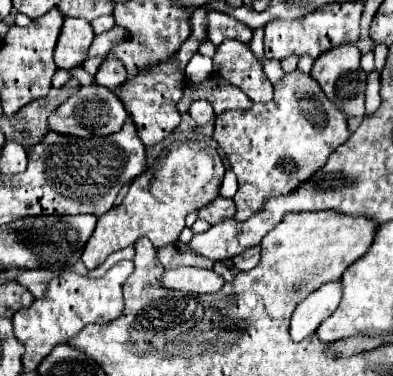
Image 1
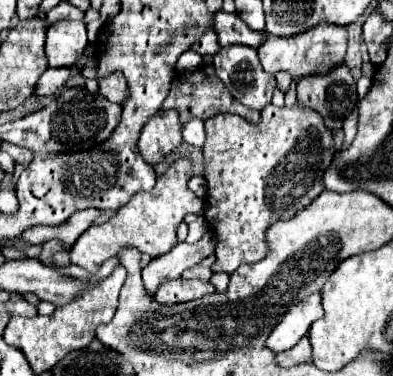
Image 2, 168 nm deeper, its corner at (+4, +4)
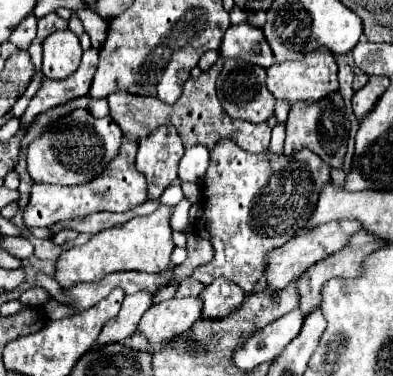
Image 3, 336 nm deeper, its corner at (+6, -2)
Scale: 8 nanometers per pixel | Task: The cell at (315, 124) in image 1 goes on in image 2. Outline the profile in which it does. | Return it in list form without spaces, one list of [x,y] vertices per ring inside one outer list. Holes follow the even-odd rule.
[[[296,102],[292,108],[278,108],[268,104],[262,110],[258,124],[244,120],[234,114],[216,114],[206,120],[206,142],[204,142],[204,162],[208,180],[208,202],[204,202],[204,216],[208,226],[216,230],[216,262],[212,272],[232,274],[240,264],[258,262],[266,256],[266,230],[278,220],[292,218],[298,210],[306,208],[318,194],[322,194],[322,174],[336,154],[334,136],[320,120],[318,112],[312,108],[300,108]]]

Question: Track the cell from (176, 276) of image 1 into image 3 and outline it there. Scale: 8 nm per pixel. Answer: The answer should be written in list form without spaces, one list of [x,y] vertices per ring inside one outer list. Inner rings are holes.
[[[170,298],[150,306],[138,324],[138,332],[150,342],[150,348],[162,350],[174,338],[186,334],[202,312],[200,298]]]

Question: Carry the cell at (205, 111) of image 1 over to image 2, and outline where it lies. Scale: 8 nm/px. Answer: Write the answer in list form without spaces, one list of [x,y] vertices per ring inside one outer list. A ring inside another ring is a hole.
[[[200,118],[188,120],[188,124],[182,126],[182,138],[184,142],[202,148],[204,146],[204,122]]]

